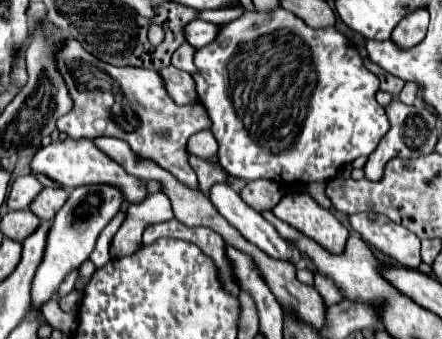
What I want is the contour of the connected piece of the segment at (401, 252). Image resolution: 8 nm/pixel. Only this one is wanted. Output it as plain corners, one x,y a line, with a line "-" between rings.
378,213
350,215
350,223
366,243
380,249
386,257
410,269
420,267
420,239
408,229

